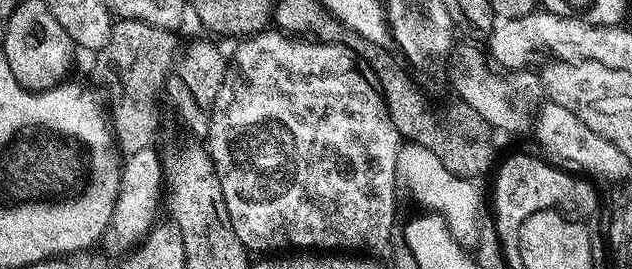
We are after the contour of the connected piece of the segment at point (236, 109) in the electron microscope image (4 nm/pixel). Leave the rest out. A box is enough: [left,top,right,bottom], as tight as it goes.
[205,28,401,252]

